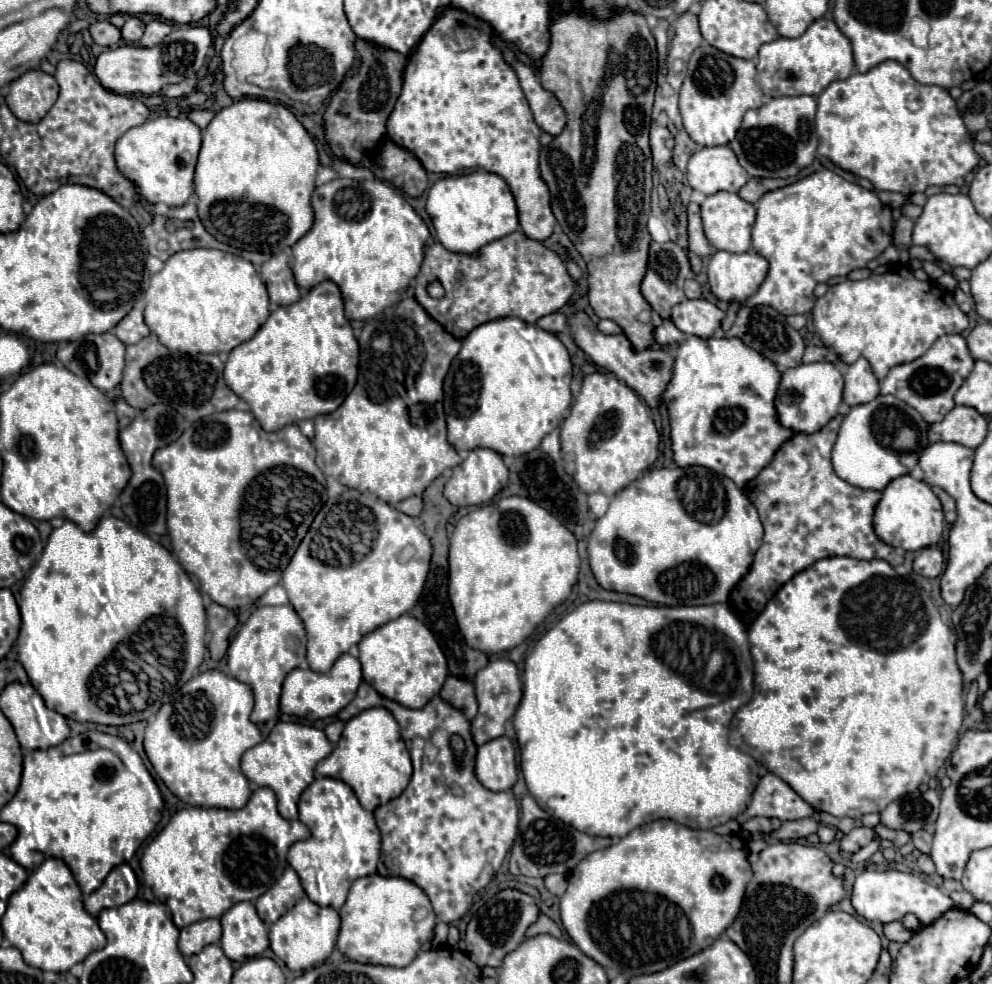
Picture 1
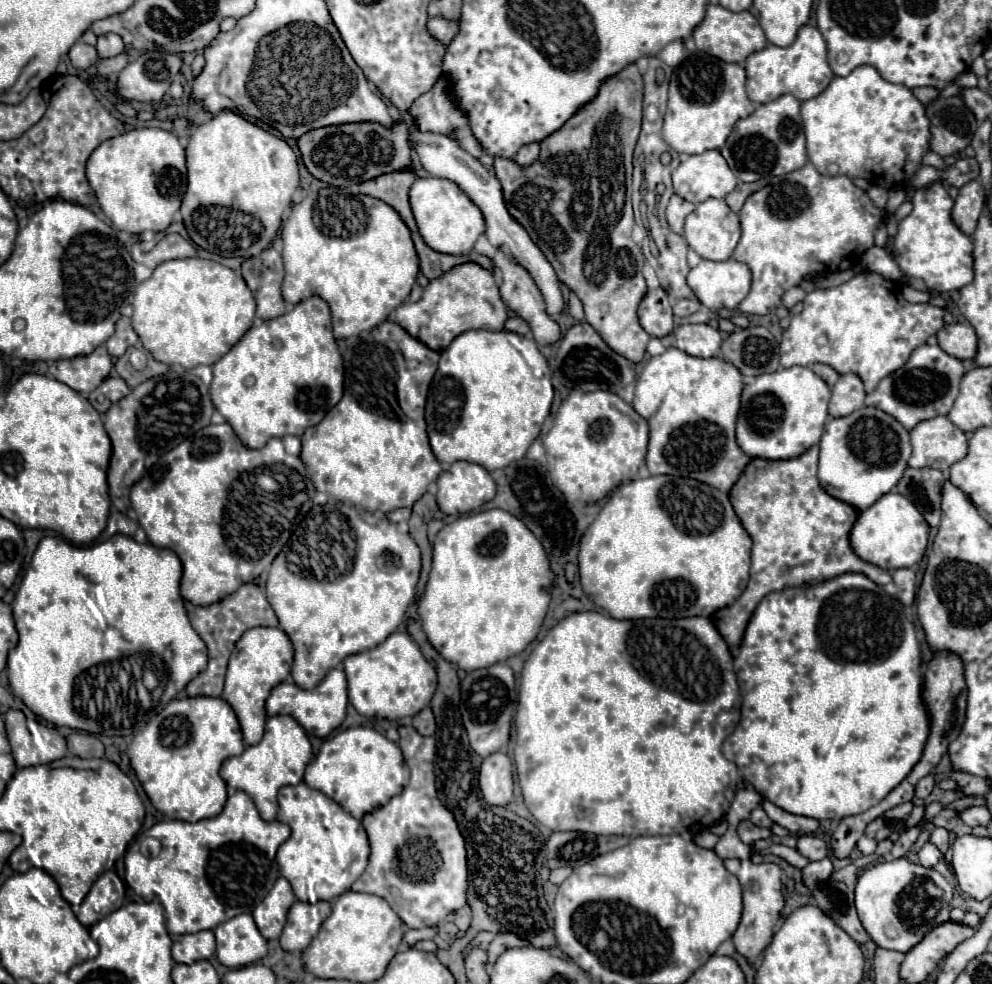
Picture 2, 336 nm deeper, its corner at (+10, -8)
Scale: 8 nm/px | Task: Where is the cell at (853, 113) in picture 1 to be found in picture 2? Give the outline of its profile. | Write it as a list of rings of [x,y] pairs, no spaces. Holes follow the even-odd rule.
[[[869,65],[853,69],[847,77],[835,77],[823,93],[803,101],[801,117],[809,161],[821,175],[863,177],[871,185],[893,189],[911,179],[913,173],[907,173],[907,169],[917,171],[921,167],[921,157],[929,151],[929,119],[925,115],[925,105],[911,93],[911,89],[885,81],[877,69]]]

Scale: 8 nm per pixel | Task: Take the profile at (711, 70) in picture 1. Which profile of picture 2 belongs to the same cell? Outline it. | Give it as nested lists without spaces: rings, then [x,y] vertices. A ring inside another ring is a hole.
[[[701,51],[689,53],[681,65],[673,69],[669,81],[669,105],[662,118],[662,139],[669,151],[663,151],[660,160],[666,163],[664,159],[668,157],[667,163],[672,158],[672,162],[677,160],[681,165],[689,155],[721,149],[737,119],[743,119],[753,111],[755,105],[745,93],[745,69],[741,65],[725,63]]]

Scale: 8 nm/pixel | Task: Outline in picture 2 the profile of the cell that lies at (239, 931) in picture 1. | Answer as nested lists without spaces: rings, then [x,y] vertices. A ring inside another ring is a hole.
[[[249,913],[237,915],[237,917],[221,923],[215,929],[215,937],[217,937],[217,959],[225,967],[245,967],[267,955],[267,941],[257,931],[257,925],[253,923],[253,917]]]

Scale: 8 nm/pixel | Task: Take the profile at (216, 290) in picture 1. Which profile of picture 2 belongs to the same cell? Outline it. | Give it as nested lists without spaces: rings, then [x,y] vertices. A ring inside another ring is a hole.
[[[175,259],[155,267],[153,275],[139,283],[133,293],[131,325],[143,347],[161,363],[193,369],[197,365],[217,363],[253,325],[255,299],[245,279],[229,267],[209,259]]]

